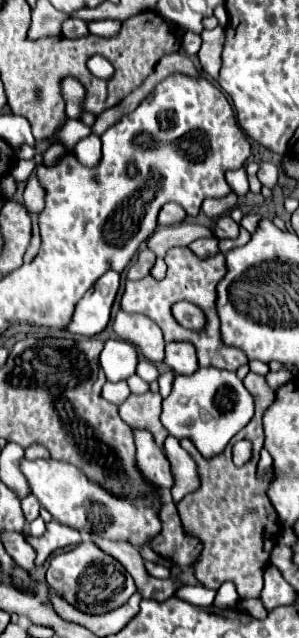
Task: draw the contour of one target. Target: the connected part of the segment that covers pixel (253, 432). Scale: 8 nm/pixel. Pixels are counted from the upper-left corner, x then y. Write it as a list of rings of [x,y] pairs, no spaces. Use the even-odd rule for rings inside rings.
[[[248,373],[244,377],[244,387],[254,397],[254,417],[250,419],[248,427],[244,427],[244,431],[240,431],[236,439],[232,439],[232,443],[228,443],[228,447],[216,459],[204,461],[202,455],[188,441],[180,441],[182,449],[188,451],[200,471],[200,487],[188,493],[178,503],[178,513],[184,525],[184,533],[196,537],[202,543],[202,551],[192,563],[196,579],[204,587],[214,591],[218,591],[224,581],[232,581],[240,599],[258,599],[262,591],[262,573],[278,533],[278,515],[266,497],[272,473],[266,473],[266,477],[260,481],[256,479],[256,463],[260,459],[260,449],[264,441],[262,413],[272,403],[274,391],[266,385],[264,377],[256,373]],[[242,439],[252,443],[252,457],[244,467],[238,469],[232,463],[232,445]]]

